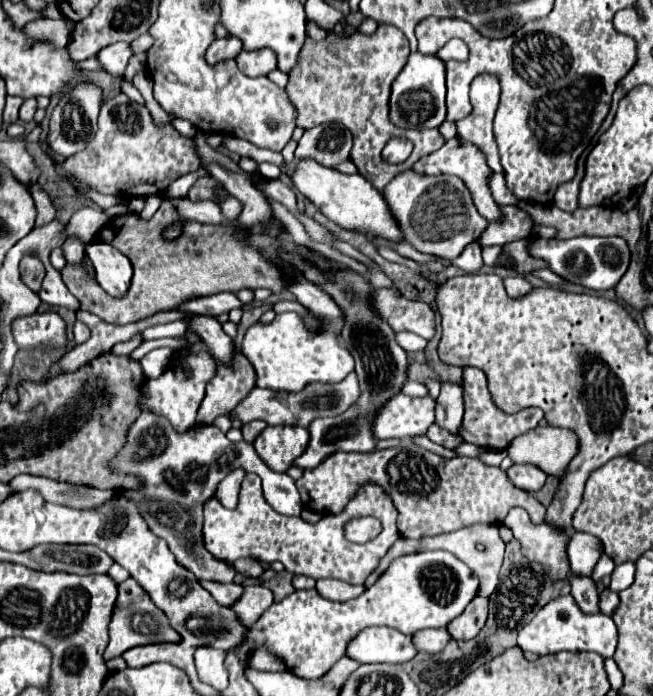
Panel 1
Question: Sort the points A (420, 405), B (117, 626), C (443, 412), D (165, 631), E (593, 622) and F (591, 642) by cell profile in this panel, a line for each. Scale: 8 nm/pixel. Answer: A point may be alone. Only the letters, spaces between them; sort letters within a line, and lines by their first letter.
A
B D
C
E F

